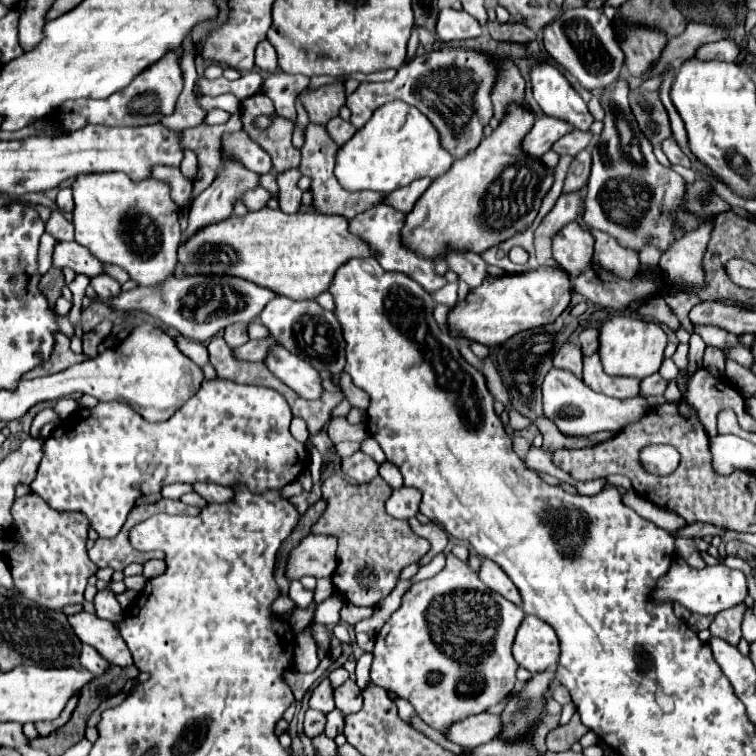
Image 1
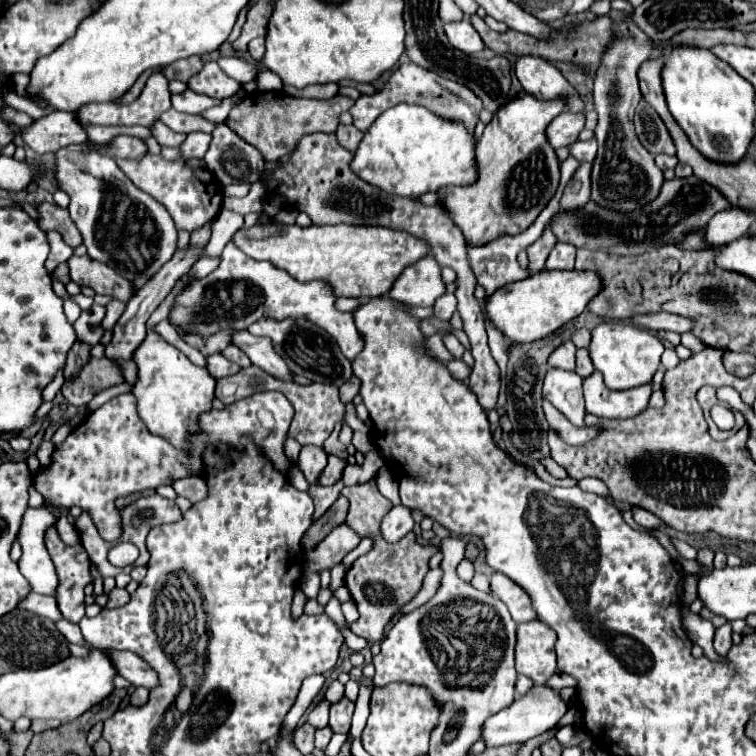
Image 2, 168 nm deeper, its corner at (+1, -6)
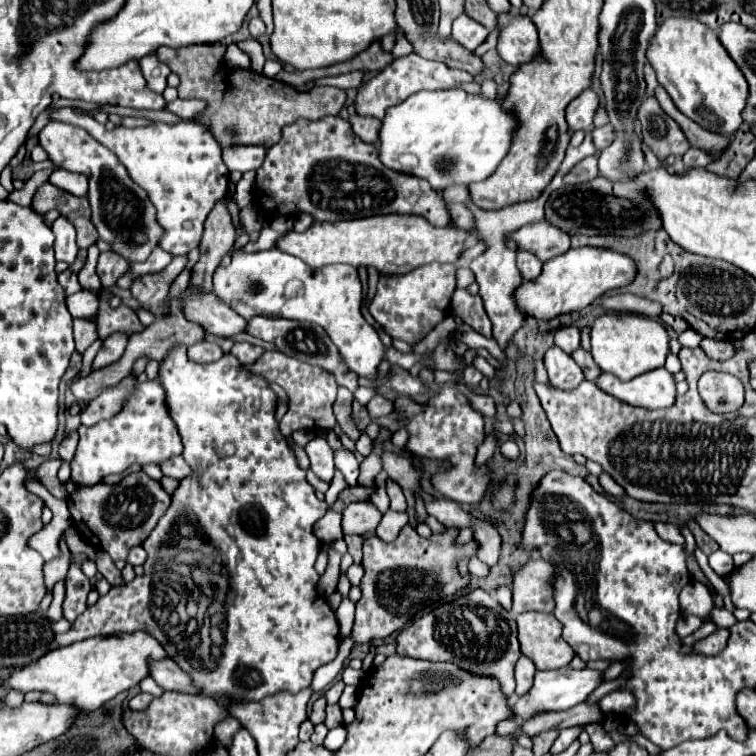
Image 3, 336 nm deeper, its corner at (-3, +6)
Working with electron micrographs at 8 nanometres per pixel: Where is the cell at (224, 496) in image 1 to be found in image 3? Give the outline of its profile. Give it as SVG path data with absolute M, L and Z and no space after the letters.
M175 456L175 458L167 460L167 462L163 462L163 464L161 464L161 470L163 470L165 476L177 478L177 480L183 480L183 478L187 478L187 476L193 474L191 466L183 460L183 456Z

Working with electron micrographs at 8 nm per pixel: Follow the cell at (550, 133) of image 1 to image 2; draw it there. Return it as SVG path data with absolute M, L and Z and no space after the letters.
M563 112L561 116L557 116L549 126L547 126L547 138L551 142L551 146L557 150L561 146L569 146L577 140L579 132L585 126L585 112Z

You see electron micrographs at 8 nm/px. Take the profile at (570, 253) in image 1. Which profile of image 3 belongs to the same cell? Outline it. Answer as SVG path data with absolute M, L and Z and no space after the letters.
M551 222L531 224L523 230L519 228L519 232L515 232L511 238L519 244L519 250L535 250L535 256L539 256L541 262L565 254L571 248L569 234L555 228Z

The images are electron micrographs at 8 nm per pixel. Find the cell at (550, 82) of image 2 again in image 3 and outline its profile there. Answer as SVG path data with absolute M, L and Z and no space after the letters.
M499 14L499 56L513 64L521 66L531 60L535 60L541 54L541 44L537 36L537 28L531 22L529 16L517 16L517 14Z

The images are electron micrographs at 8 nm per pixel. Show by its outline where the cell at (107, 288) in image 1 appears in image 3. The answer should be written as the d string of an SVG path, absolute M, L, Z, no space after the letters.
M103 302L97 310L97 330L101 338L107 338L111 332L135 334L135 332L141 332L143 328L145 326L139 322L137 314L123 304L117 308L111 308Z

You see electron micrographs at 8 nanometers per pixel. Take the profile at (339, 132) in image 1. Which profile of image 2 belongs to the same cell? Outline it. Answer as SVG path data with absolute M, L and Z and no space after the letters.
M341 124L335 134L337 134L339 144L341 144L343 148L351 150L351 152L355 152L357 146L359 146L359 142L363 140L363 132L361 132L361 130L355 130L353 126L343 126L343 124Z

